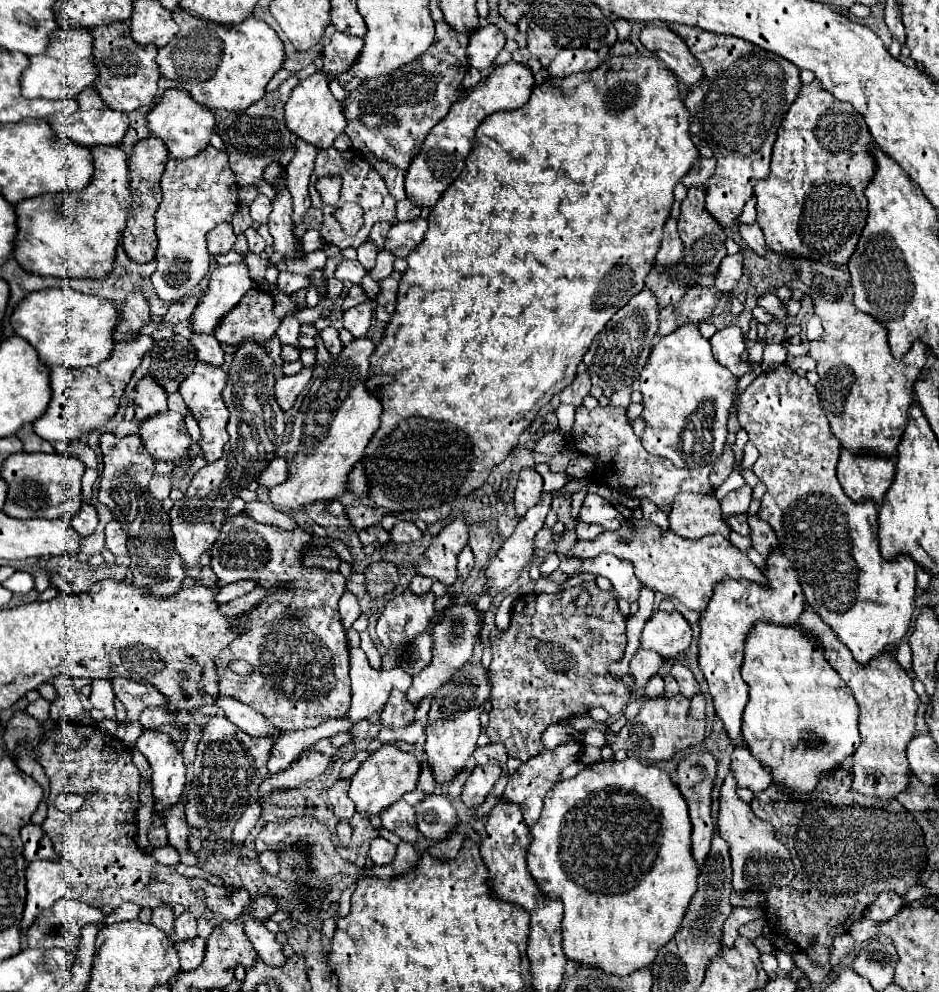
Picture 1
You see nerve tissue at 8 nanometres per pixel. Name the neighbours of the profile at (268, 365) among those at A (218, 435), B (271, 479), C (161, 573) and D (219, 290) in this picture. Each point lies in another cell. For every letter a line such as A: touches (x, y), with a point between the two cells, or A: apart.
A: touches (227, 422)
B: touches (266, 465)
C: touches (173, 539)
D: apart

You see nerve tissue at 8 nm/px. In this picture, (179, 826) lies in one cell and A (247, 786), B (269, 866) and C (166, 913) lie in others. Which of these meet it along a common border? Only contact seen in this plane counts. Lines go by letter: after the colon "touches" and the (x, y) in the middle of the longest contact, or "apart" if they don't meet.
A: touches (185, 816)
B: apart
C: apart

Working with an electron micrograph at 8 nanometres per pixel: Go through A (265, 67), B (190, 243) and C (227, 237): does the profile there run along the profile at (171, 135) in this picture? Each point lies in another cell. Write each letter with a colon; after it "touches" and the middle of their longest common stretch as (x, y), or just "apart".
A: touches (194, 99)
B: touches (191, 156)
C: apart

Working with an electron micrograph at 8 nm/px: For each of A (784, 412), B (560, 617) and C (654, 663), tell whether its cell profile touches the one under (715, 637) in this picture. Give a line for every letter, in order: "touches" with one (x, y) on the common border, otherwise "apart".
A: touches (797, 574)
B: apart
C: apart

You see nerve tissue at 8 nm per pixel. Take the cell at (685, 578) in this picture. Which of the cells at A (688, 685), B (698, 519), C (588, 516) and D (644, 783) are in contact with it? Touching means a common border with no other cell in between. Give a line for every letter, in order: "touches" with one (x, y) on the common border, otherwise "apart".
A: apart
B: touches (696, 538)
C: touches (615, 528)
D: apart

